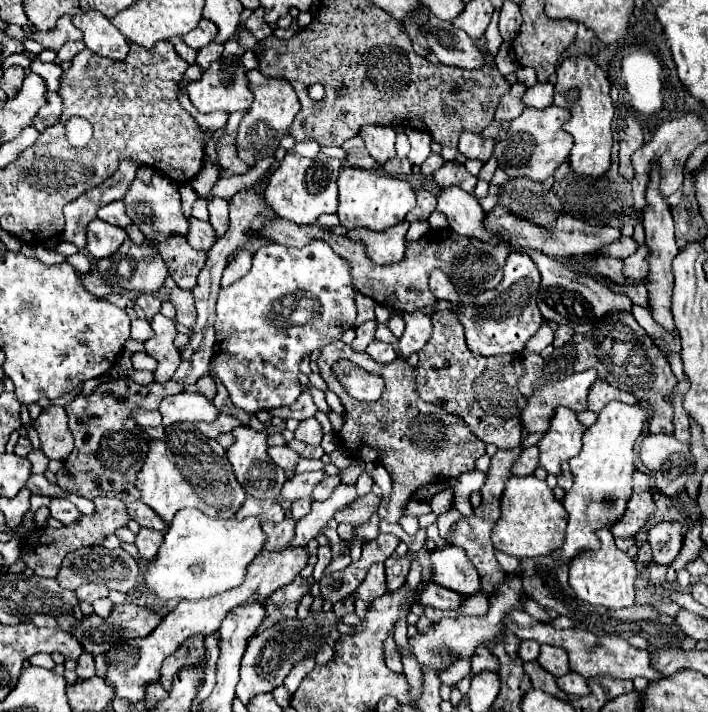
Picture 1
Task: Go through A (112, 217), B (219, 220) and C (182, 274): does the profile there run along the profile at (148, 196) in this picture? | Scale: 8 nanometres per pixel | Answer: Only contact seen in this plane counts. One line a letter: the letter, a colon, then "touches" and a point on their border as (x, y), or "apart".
A: touches (126, 211)
B: apart
C: touches (171, 236)

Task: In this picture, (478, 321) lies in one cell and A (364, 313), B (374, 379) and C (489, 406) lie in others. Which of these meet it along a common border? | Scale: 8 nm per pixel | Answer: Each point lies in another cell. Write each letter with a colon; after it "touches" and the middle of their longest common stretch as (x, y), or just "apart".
A: apart
B: apart
C: touches (471, 349)

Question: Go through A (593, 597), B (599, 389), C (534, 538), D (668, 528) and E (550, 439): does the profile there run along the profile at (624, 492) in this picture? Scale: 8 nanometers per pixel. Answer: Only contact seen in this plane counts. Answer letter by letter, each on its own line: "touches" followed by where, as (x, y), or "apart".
A: touches (591, 549)
B: touches (618, 400)
C: touches (565, 528)
D: apart
E: touches (580, 446)

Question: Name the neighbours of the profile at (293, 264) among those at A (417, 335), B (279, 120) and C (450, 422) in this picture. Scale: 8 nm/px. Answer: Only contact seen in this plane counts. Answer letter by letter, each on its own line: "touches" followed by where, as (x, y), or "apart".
A: apart
B: apart
C: touches (330, 343)

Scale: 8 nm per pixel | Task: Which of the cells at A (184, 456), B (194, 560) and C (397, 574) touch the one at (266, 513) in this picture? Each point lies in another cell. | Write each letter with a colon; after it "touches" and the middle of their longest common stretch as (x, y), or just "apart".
A: touches (240, 506)
B: touches (248, 516)
C: apart

